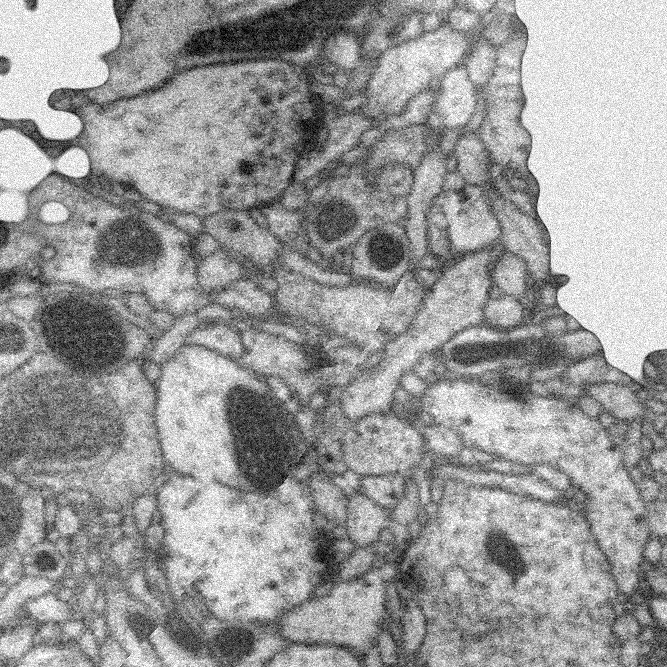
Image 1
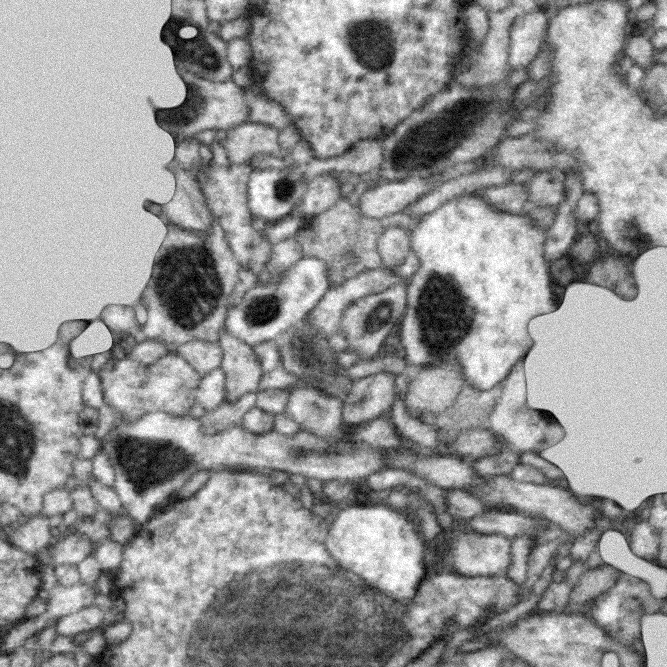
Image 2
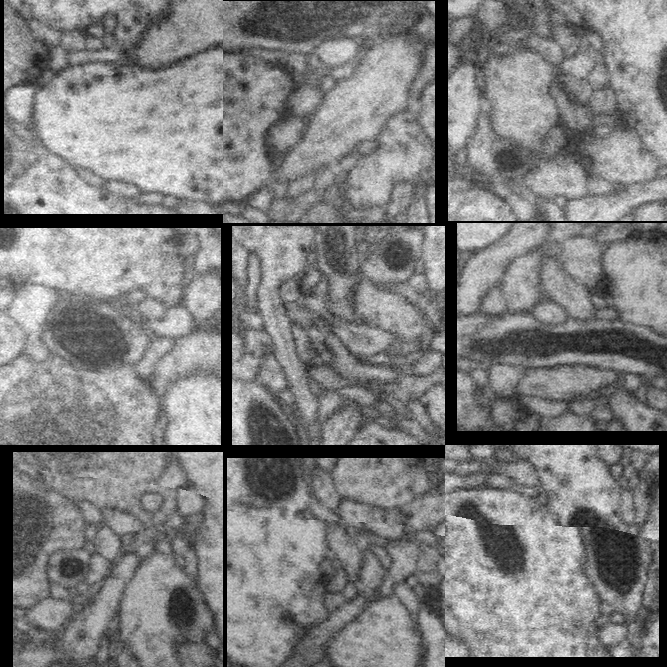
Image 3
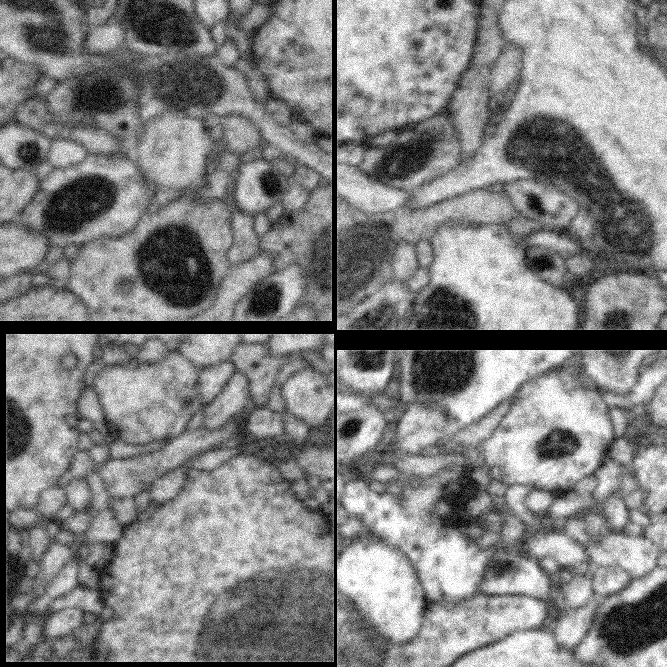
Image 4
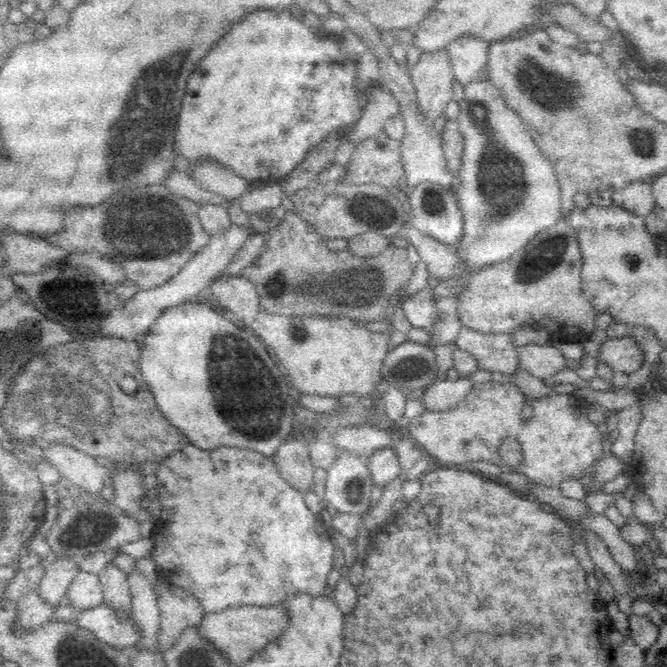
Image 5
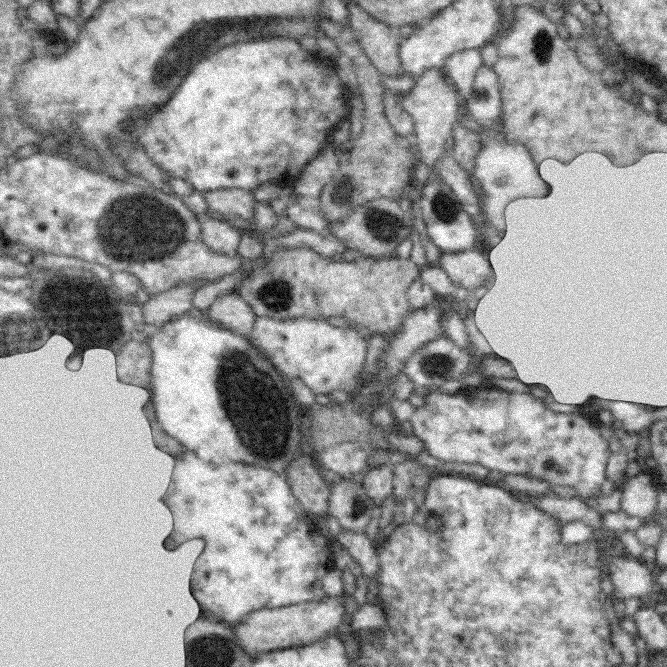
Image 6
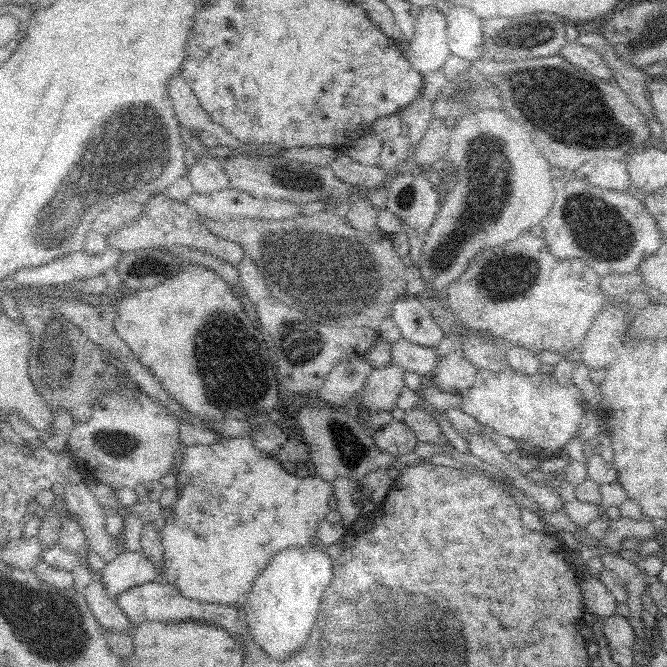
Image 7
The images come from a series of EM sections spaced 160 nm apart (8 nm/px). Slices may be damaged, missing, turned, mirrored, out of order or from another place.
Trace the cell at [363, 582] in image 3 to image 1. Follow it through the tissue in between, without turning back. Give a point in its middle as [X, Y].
[365, 519]

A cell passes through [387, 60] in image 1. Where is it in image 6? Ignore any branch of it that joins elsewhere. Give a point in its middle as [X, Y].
[470, 23]

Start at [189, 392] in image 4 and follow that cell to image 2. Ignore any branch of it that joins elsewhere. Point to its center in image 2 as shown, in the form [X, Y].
[169, 385]

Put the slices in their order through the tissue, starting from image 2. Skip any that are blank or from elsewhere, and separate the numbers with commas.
2, 4, 7, 5, 6, 1, 3

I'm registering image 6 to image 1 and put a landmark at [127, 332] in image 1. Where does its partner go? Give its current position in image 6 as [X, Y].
[136, 322]

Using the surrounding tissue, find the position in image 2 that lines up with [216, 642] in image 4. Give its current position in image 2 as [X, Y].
[211, 648]

